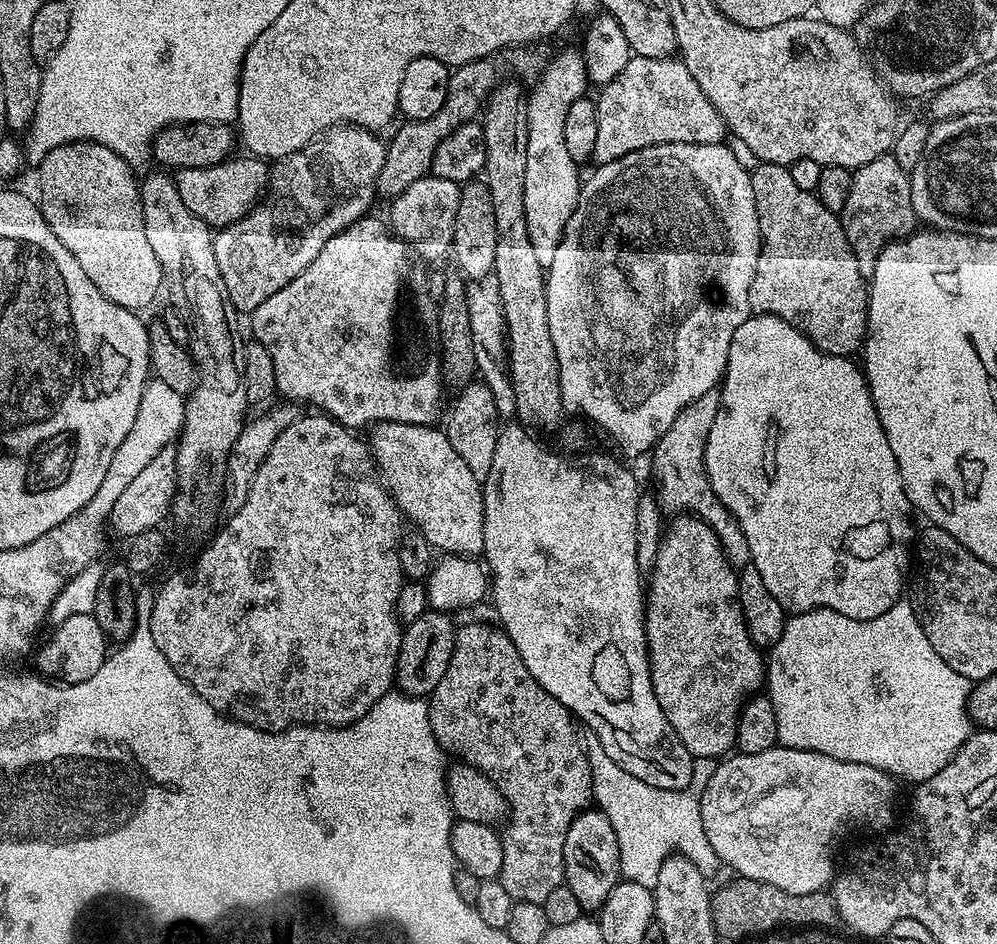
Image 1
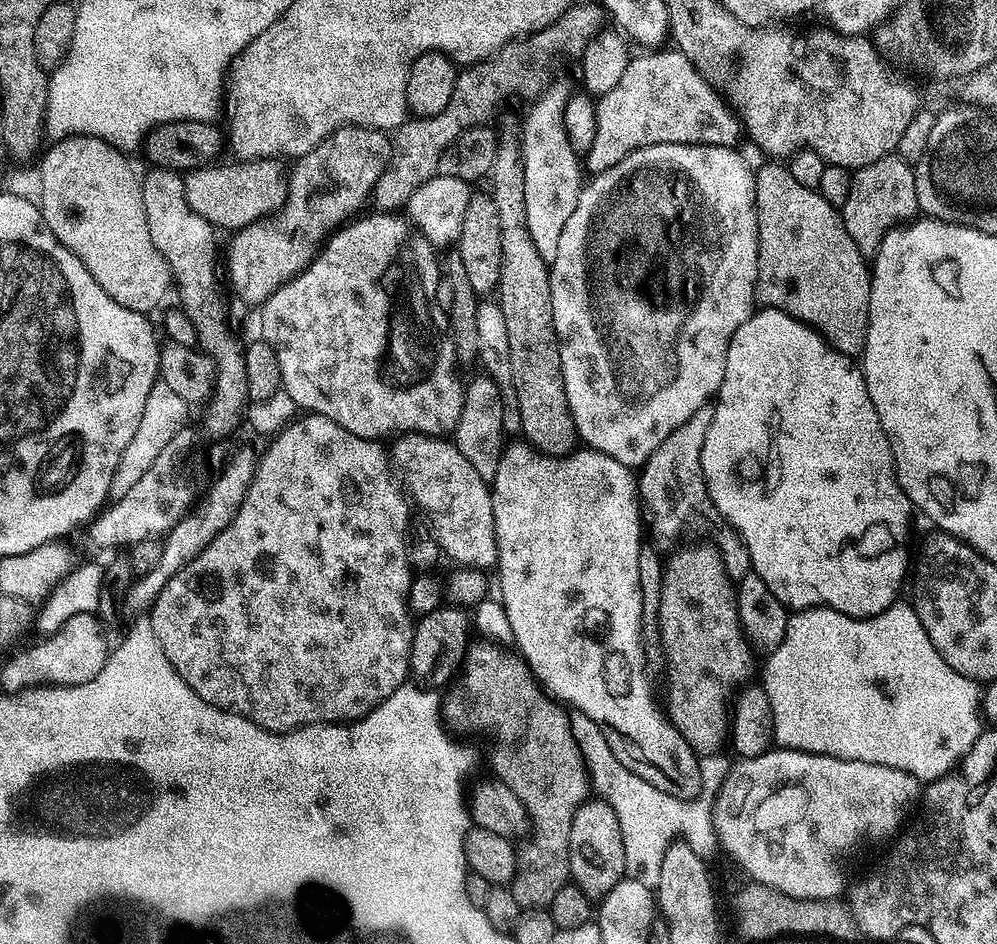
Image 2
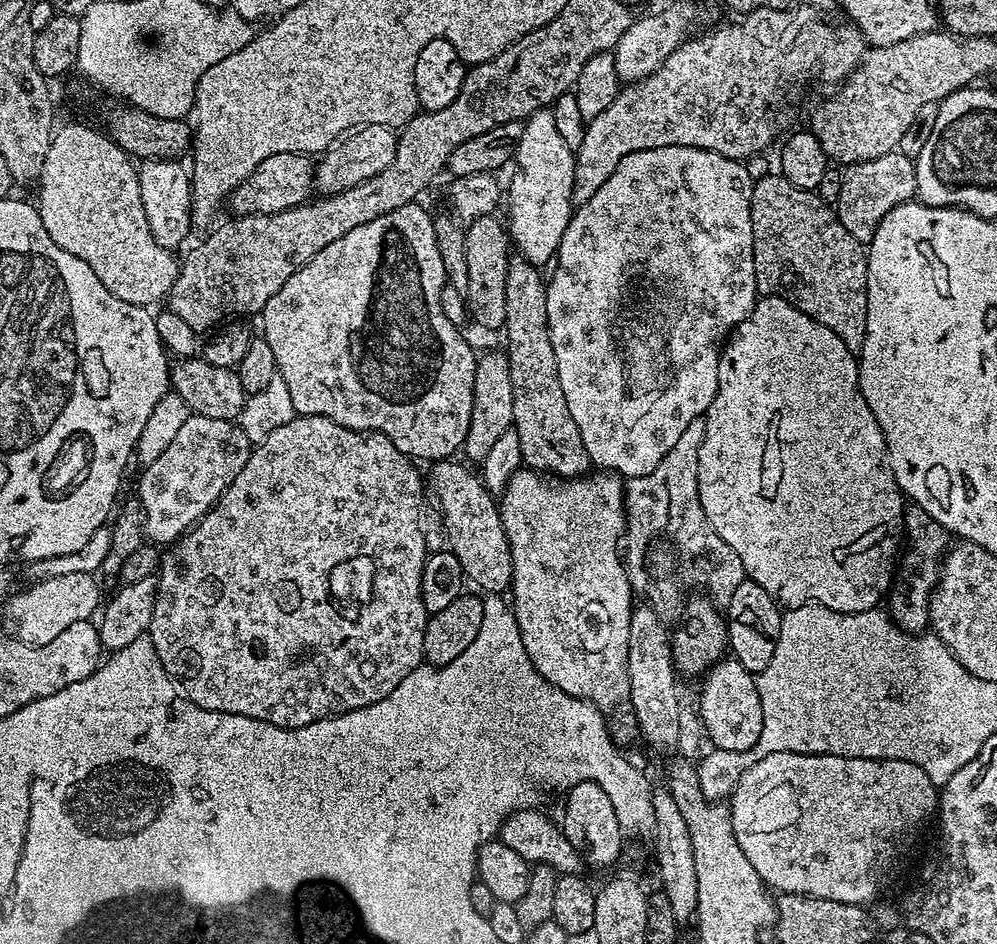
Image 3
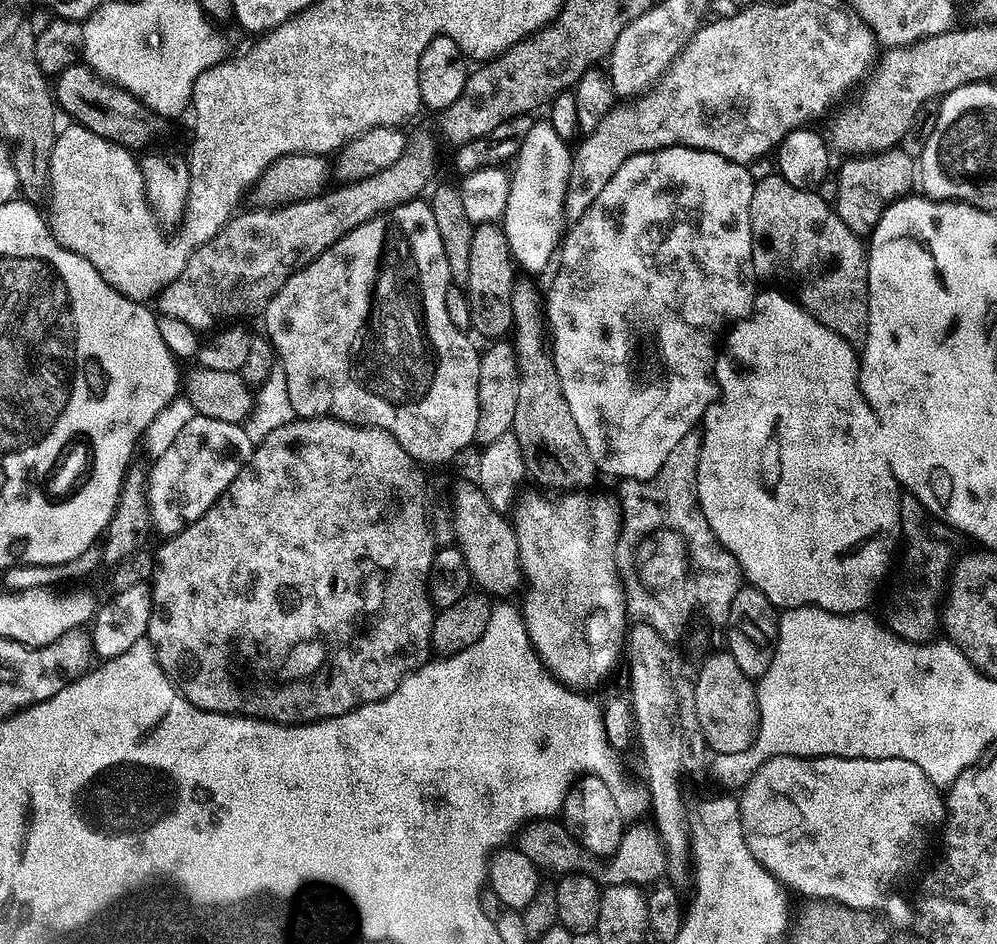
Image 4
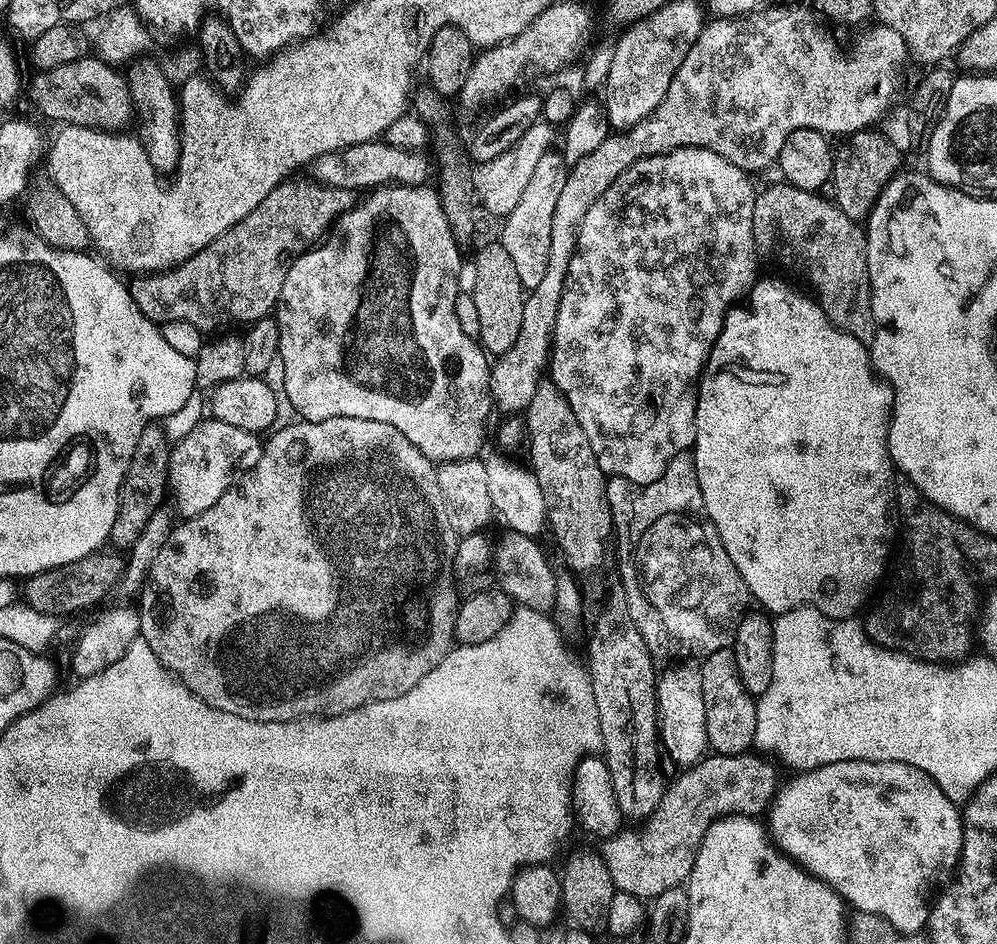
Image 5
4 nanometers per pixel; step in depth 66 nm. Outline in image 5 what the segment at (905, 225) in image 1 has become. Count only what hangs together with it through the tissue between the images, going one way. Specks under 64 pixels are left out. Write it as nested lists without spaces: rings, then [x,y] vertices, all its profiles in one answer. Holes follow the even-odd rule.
[[[865,130],[854,132],[843,141],[841,148],[835,149],[832,157],[832,181],[835,187],[834,203],[846,214],[846,218],[857,222],[867,221],[872,208],[878,202],[878,198],[891,185],[893,176],[901,171],[900,152],[877,130]]]

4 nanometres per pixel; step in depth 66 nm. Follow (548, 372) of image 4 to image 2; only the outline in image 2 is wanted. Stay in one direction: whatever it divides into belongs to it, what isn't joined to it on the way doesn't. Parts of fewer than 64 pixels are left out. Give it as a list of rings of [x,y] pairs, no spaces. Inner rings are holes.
[[[501,143],[490,177],[490,195],[498,206],[498,222],[502,222],[502,274],[498,289],[498,305],[506,320],[509,338],[509,362],[513,370],[514,390],[518,396],[523,439],[546,456],[570,456],[578,448],[578,437],[562,378],[560,343],[554,330],[554,310],[550,298],[549,261],[538,254],[528,229],[524,186],[524,162],[519,143]]]

